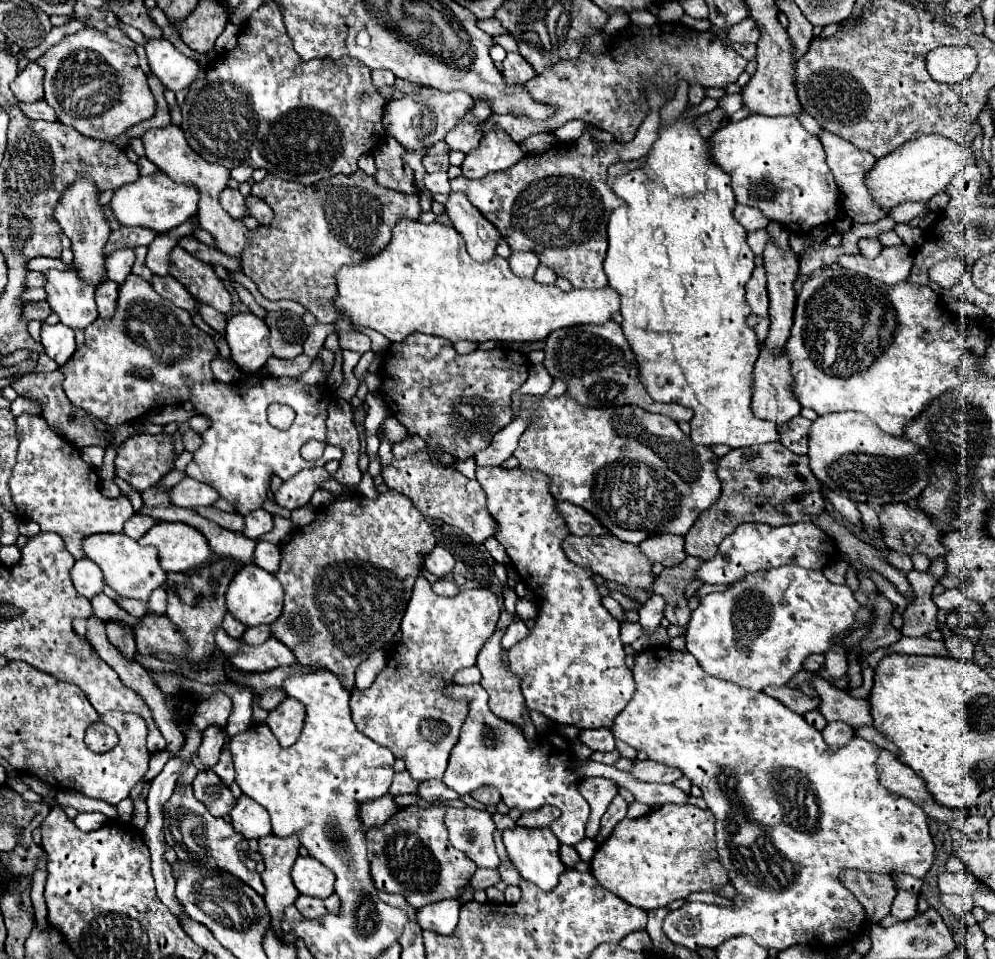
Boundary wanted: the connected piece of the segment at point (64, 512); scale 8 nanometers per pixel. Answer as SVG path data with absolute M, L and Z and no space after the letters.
M20 415L16 419L18 425L18 459L10 477L10 491L12 499L20 511L20 519L36 521L42 531L52 531L64 539L66 549L74 555L74 559L82 559L84 551L80 549L80 541L86 535L94 533L120 533L124 521L134 515L134 509L128 501L128 497L116 497L108 499L102 495L99 484L96 483L96 471L88 467L88 463L82 461L80 451L66 441L62 435L52 431L40 415Z

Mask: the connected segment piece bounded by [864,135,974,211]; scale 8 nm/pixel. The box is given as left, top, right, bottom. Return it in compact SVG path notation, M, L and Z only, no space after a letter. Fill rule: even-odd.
M922 135L910 143L904 143L890 155L878 159L874 167L866 173L864 185L868 187L874 203L884 211L890 211L892 203L900 205L906 201L928 201L936 193L946 189L946 185L952 181L956 171L960 171L962 163L968 157L974 157L970 149L956 145L946 137Z

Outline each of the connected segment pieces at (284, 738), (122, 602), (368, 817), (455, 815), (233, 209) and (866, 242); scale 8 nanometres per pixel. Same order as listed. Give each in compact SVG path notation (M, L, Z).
M286 697L280 705L276 705L268 713L266 723L272 729L272 733L278 737L280 745L290 747L300 737L304 715L306 715L304 705L294 697Z
M120 597L120 599L116 599L116 603L126 611L126 613L130 613L130 615L134 615L134 617L140 617L140 615L145 615L146 605L142 603L142 601L136 601L136 599L128 599L128 597Z
M384 795L380 799L364 801L358 807L358 817L362 821L362 831L368 831L370 827L378 827L388 821L398 811L398 805L394 803L392 795Z
M472 807L450 809L446 813L446 827L450 843L478 867L496 869L500 865L492 839L496 825L488 811L478 811Z
M226 187L226 189L220 193L220 205L222 205L222 209L224 209L230 217L234 217L234 219L246 217L246 203L244 203L244 197L240 195L238 189Z
M860 239L858 249L860 249L860 255L864 255L868 259L874 259L876 255L880 255L882 245L880 245L878 239Z

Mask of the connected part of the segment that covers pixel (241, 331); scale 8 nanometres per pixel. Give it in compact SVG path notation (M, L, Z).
M240 313L228 319L226 343L232 359L242 371L254 373L272 357L268 339L270 329L264 319L258 319L252 313Z

